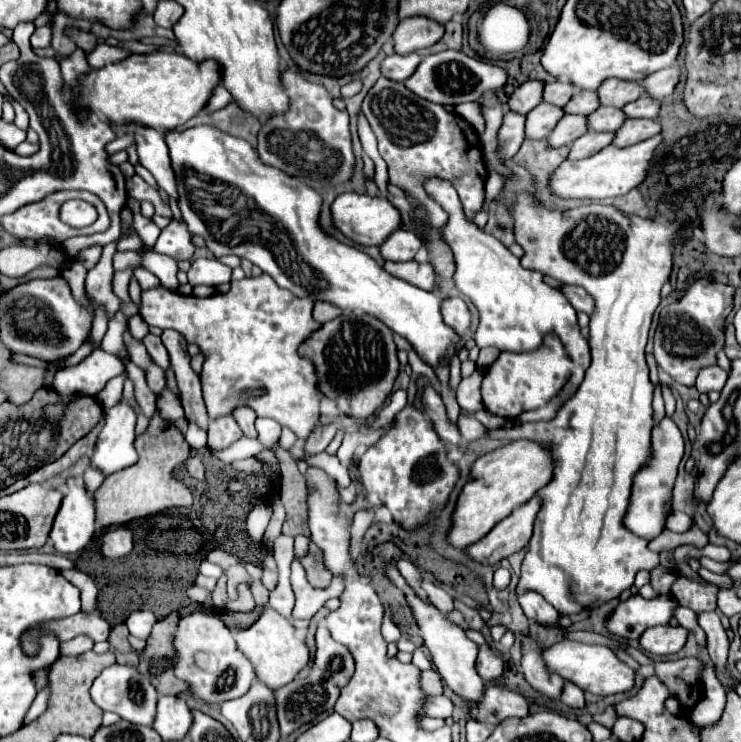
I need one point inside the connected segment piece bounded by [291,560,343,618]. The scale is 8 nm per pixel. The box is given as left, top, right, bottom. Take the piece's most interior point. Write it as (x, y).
(309, 598)

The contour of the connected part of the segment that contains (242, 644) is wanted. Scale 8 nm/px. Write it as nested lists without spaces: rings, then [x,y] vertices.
[[[269,606],[263,610],[263,614],[253,626],[237,632],[235,640],[239,642],[239,648],[243,650],[243,654],[251,658],[257,672],[257,680],[271,686],[273,690],[279,690],[285,684],[289,684],[309,662],[309,648],[303,640],[295,636],[293,624],[281,614],[277,614],[275,610],[271,610]]]

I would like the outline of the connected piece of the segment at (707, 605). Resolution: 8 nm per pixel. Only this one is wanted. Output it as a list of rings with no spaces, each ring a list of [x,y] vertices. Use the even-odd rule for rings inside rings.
[[[677,572],[677,580],[671,584],[671,596],[681,604],[691,608],[695,614],[717,608],[719,588],[713,584],[701,584],[689,576]]]

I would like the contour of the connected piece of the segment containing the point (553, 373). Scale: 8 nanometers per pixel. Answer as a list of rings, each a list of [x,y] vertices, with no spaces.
[[[547,334],[543,344],[533,352],[501,352],[499,358],[487,366],[483,374],[483,404],[485,408],[505,420],[513,420],[527,410],[545,406],[571,378],[573,362],[565,346],[555,334]]]

